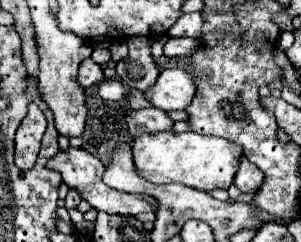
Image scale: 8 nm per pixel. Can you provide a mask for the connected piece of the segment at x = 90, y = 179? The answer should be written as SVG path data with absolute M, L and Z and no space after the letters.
M69 146L69 150L59 150L49 162L47 162L49 170L55 170L61 174L63 182L69 188L75 188L79 192L79 196L83 200L87 200L95 210L107 212L107 214L119 214L119 216L135 216L141 212L149 212L149 210L157 210L157 202L151 196L143 196L143 194L125 194L119 190L109 188L101 176L105 172L105 166L101 164L101 160L97 160L93 154L89 154L83 148L73 148Z

